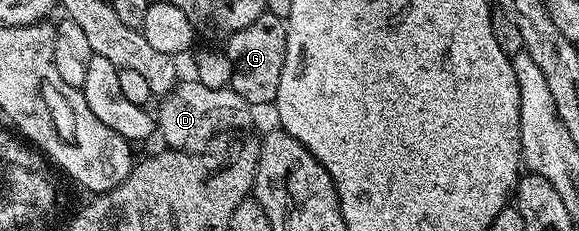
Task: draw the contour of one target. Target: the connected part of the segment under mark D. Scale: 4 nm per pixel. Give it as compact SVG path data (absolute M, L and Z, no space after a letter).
M189 78L176 88L174 86L169 95L161 99L161 102L158 112L156 111L156 128L159 136L161 134L163 140L167 143L165 145L173 151L191 152L203 149L206 146L204 144L210 138L210 130L224 130L248 111L246 101L242 100L240 94L236 94L234 89L227 87L222 89L206 88L195 78Z

